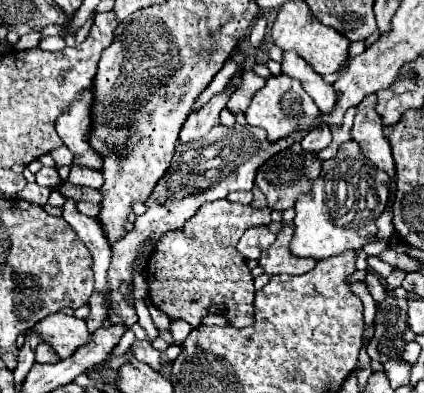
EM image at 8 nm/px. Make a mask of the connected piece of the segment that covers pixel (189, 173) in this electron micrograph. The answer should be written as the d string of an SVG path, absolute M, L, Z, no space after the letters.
M236 123L234 127L216 125L208 133L208 137L204 137L202 141L194 141L192 145L184 145L184 147L178 145L168 173L164 173L164 177L158 181L156 189L152 191L152 197L148 197L146 201L146 213L136 217L134 229L128 235L124 235L124 239L120 239L116 247L112 247L112 263L108 269L110 295L108 297L92 295L88 299L88 303L90 303L90 315L86 317L88 329L96 331L102 325L104 317L108 317L106 305L110 305L110 303L112 303L112 323L132 327L138 321L136 311L132 307L128 307L128 303L124 301L124 297L118 291L118 285L122 281L132 283L130 269L134 267L138 257L140 257L138 265L140 267L146 265L150 251L146 251L142 255L138 253L140 245L144 241L152 241L152 245L154 245L160 239L160 235L164 235L166 231L180 229L196 213L196 209L208 201L224 199L232 191L250 191L254 187L256 169L264 161L268 161L268 157L276 155L280 149L286 149L288 145L292 145L300 139L302 139L302 133L296 133L296 137L292 137L292 141L278 141L276 145L272 145L270 141L266 141L264 129L250 127L250 125L242 127Z

